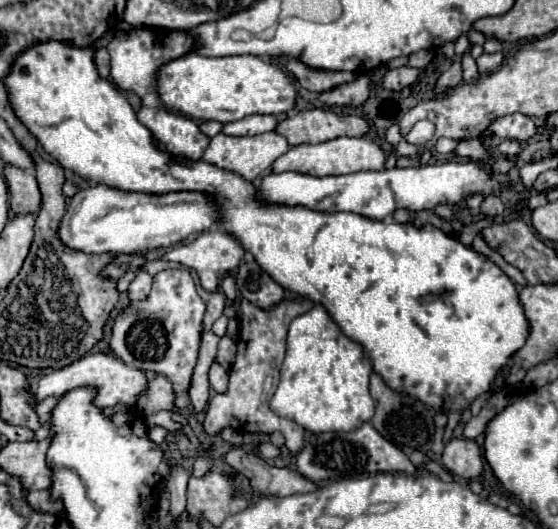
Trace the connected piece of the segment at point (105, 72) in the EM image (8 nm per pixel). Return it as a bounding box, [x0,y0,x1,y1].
[94,49,110,77]

